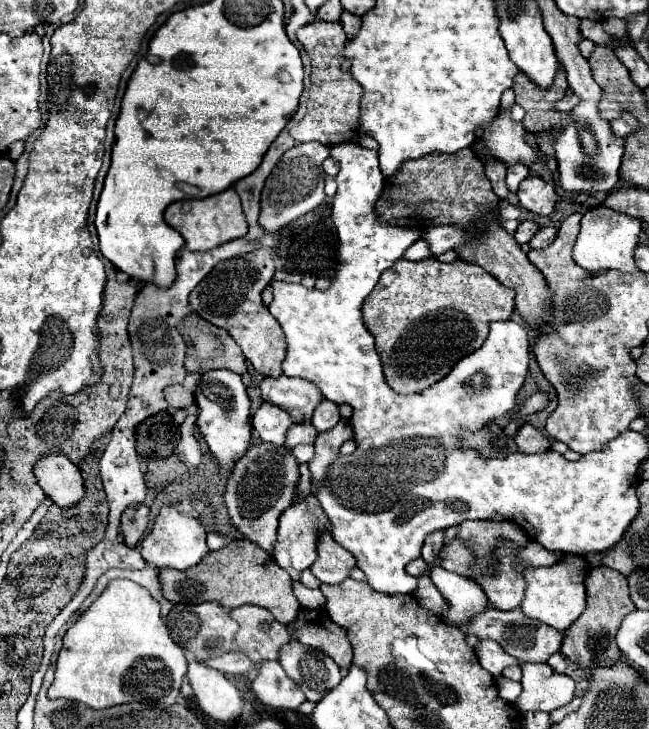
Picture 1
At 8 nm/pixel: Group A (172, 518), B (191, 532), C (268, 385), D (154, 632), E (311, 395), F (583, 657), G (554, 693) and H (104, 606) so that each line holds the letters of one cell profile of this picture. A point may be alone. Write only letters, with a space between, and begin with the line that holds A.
A B
C E
D H
F
G

